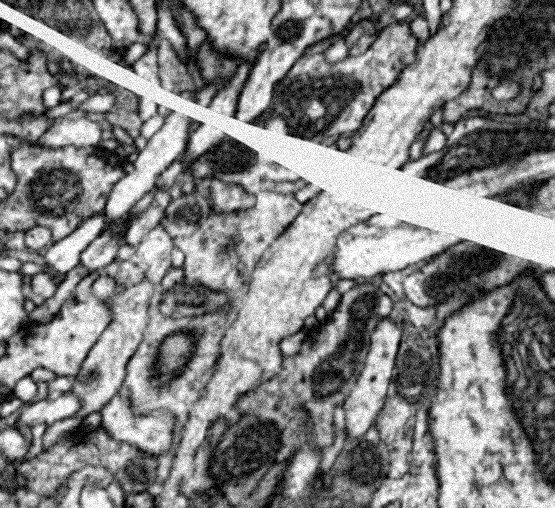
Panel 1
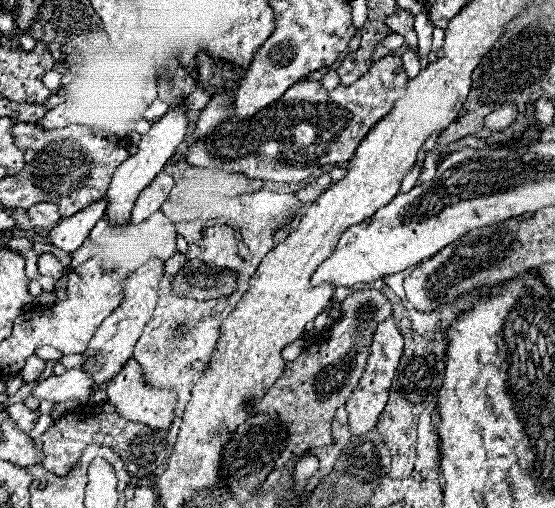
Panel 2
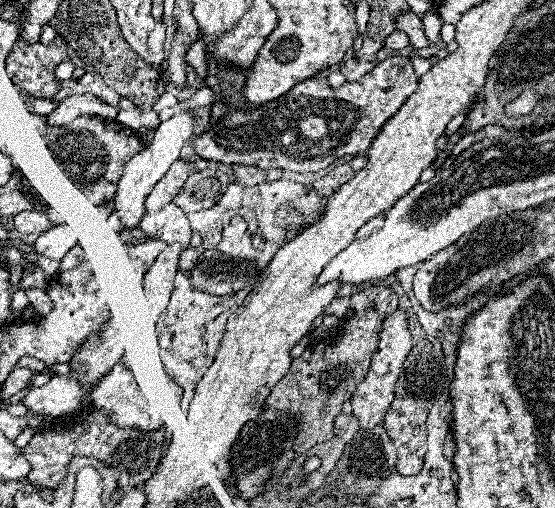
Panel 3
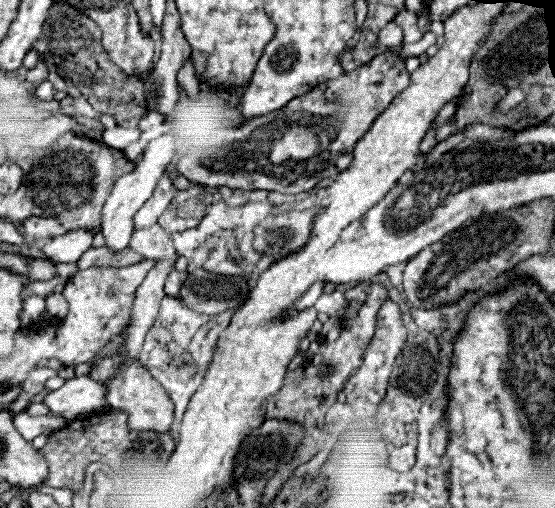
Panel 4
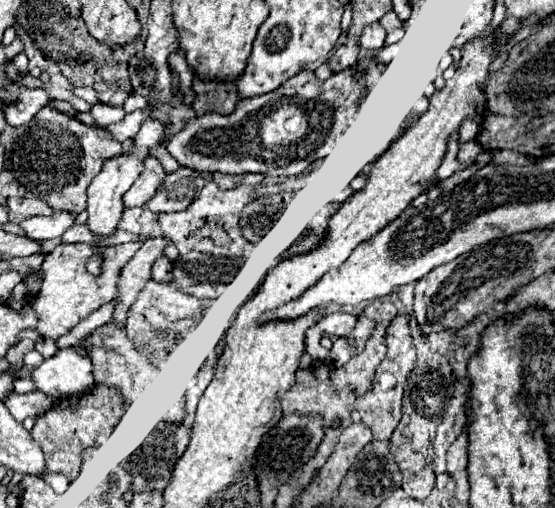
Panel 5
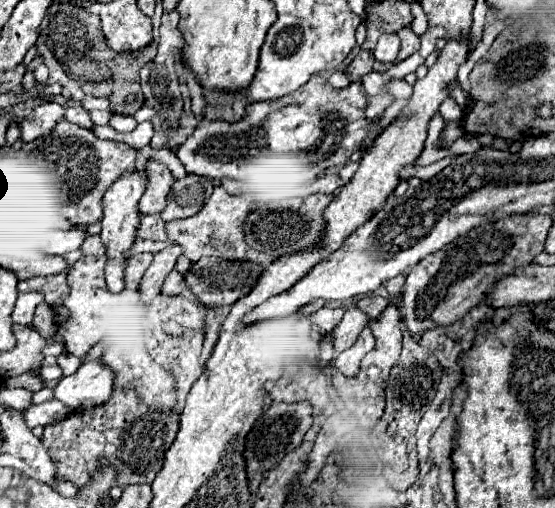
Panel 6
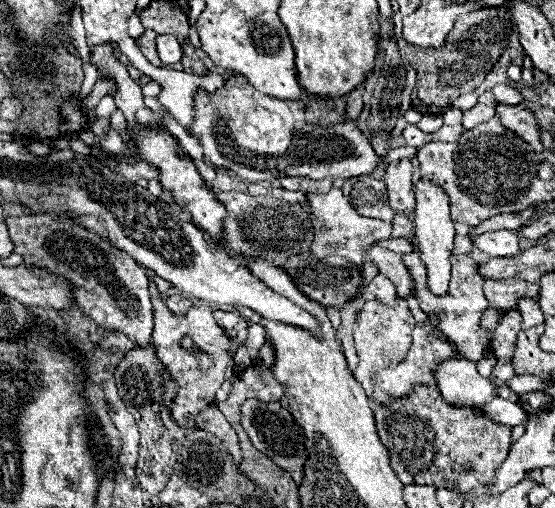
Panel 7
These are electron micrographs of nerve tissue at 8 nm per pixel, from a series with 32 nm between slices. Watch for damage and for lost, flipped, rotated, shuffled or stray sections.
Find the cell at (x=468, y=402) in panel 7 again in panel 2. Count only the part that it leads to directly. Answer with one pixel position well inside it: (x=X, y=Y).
(x=77, y=384)

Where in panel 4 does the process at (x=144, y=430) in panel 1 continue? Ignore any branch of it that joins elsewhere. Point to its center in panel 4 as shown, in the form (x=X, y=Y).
(x=149, y=408)

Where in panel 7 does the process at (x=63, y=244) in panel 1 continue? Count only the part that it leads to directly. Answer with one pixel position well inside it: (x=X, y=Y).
(x=503, y=243)

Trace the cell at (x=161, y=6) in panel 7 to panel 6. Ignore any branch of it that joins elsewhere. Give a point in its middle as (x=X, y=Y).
(x=387, y=12)

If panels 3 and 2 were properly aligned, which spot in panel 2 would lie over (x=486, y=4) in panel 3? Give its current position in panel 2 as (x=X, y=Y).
(x=471, y=13)

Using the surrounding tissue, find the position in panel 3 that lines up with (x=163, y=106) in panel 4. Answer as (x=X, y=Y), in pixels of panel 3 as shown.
(x=174, y=88)

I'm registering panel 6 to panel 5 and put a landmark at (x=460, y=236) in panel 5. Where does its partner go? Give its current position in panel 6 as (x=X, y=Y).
(x=444, y=225)

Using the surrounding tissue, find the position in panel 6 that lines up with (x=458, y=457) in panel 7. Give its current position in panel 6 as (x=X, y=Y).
(x=96, y=457)

